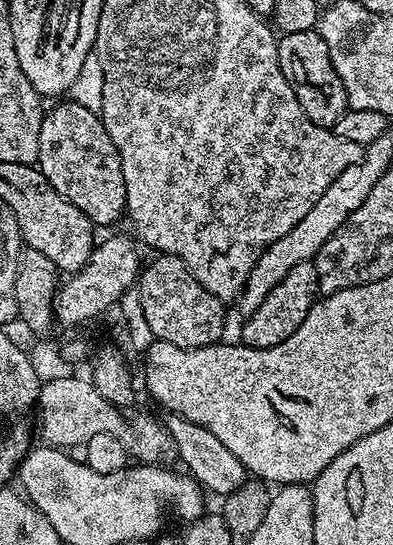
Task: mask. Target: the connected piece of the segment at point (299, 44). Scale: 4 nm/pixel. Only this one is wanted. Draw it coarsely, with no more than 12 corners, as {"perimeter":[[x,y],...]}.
{"perimeter":[[317,30],[282,34],[281,70],[301,110],[334,129],[347,95]]}

